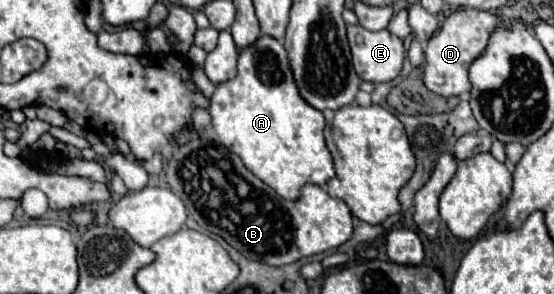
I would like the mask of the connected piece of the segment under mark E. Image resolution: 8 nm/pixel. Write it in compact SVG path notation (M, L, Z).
M347 26L353 68L361 80L379 84L399 76L405 60L403 40L389 30L369 32L363 26Z

